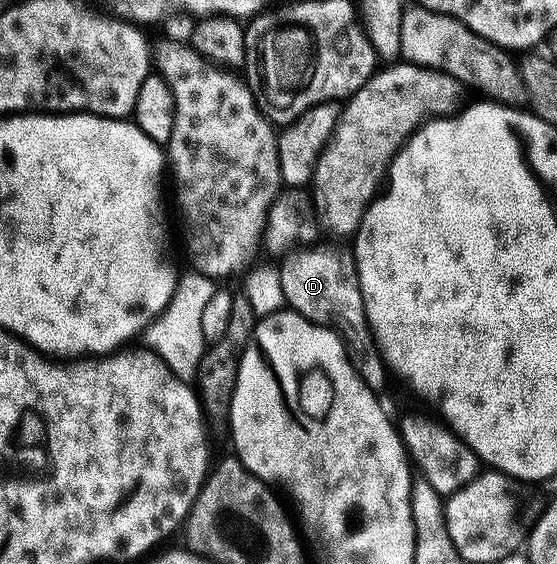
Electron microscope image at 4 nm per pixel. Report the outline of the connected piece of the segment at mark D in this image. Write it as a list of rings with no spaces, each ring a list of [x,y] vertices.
[[[308,248],[305,252],[296,252],[288,257],[284,265],[279,265],[280,282],[278,285],[279,295],[285,300],[287,307],[293,312],[302,314],[310,322],[320,324],[324,328],[331,328],[348,350],[348,357],[352,359],[354,370],[366,386],[377,394],[383,393],[390,377],[390,368],[384,362],[380,350],[376,346],[376,339],[372,336],[372,328],[364,316],[364,303],[362,302],[362,290],[356,273],[356,261],[351,255],[344,252],[335,252],[332,248]]]

